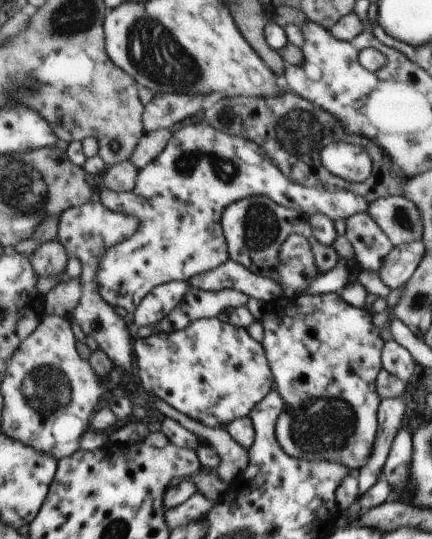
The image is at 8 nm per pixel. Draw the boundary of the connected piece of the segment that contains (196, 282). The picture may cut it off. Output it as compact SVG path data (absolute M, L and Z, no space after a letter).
M229 259L216 270L190 278L188 283L191 288L207 290L208 292L231 288L240 291L248 299L253 298L262 301L266 306L282 294L276 281L264 277L260 278L242 267L239 262Z

